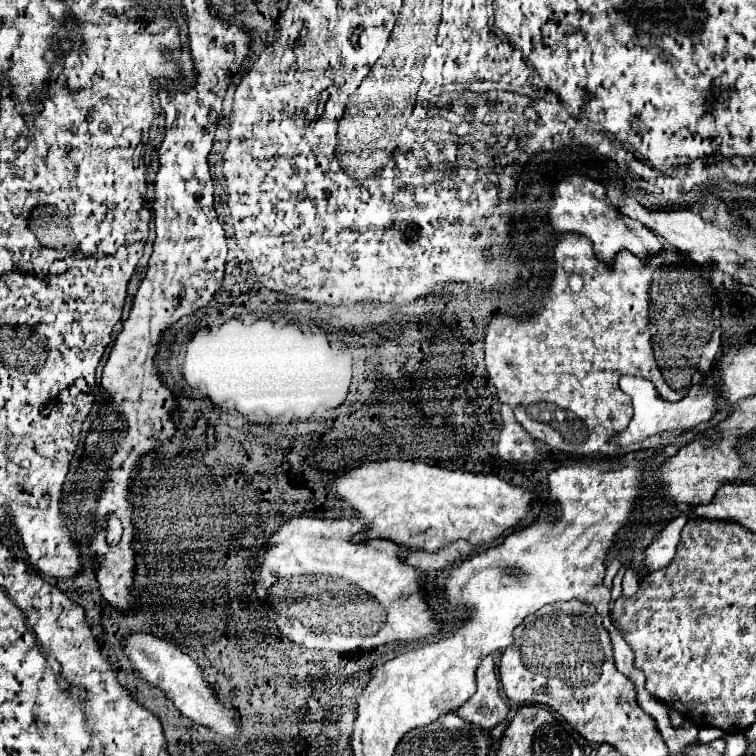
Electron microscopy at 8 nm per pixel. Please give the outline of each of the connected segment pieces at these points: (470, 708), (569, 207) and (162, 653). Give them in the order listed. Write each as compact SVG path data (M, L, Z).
M488 655L482 659L476 671L476 693L456 711L464 721L488 731L508 715L508 705L498 693L498 677L494 673L494 659Z
M566 175L554 185L554 195L550 203L550 211L546 215L550 227L556 233L580 233L592 241L594 253L602 263L612 263L618 251L632 251L642 261L648 261L650 255L656 255L662 249L660 239L648 231L642 223L622 215L606 197L606 191L600 183L582 175Z
M130 633L122 641L122 649L124 649L124 655L130 659L130 663L134 665L140 679L162 689L182 715L186 715L188 719L192 719L204 727L214 729L216 733L222 733L228 737L238 735L232 713L228 709L224 709L222 705L218 705L210 685L202 679L200 667L188 655L184 655L178 647L174 647L168 641L162 641L150 633Z

